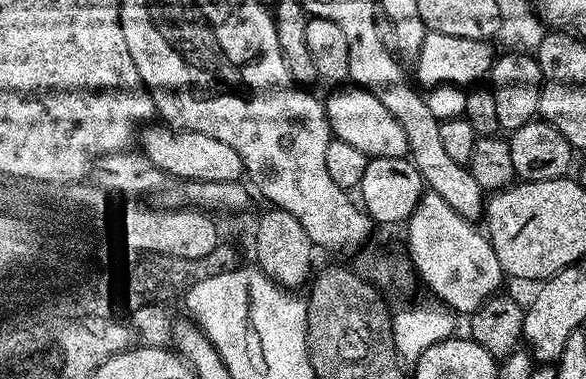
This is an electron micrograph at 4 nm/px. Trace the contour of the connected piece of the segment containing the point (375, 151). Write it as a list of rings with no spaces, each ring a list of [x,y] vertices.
[[[338,88],[330,99],[325,99],[326,119],[330,121],[330,133],[333,137],[344,140],[344,144],[353,144],[360,148],[367,158],[405,158],[410,153],[408,136],[400,128],[400,120],[376,100],[367,90],[361,88]]]

